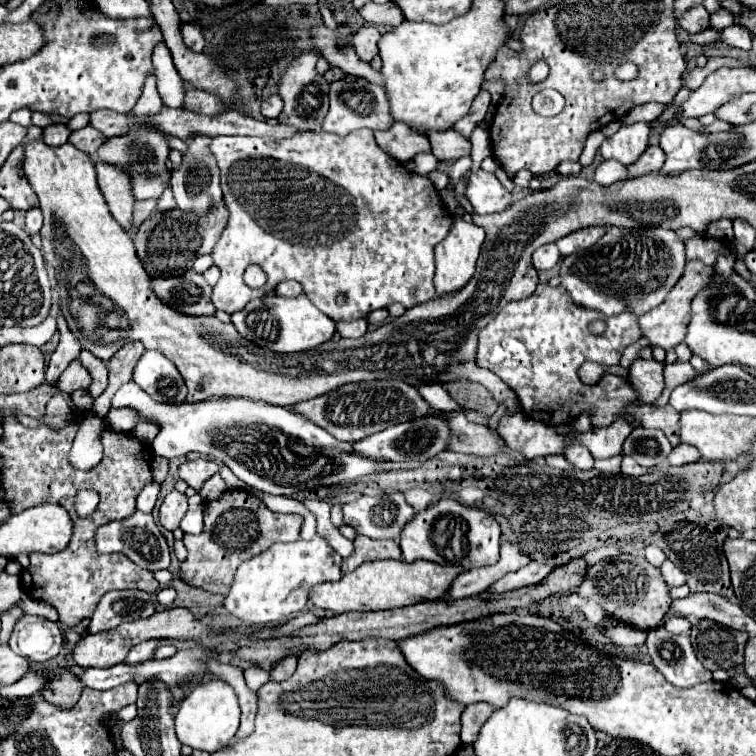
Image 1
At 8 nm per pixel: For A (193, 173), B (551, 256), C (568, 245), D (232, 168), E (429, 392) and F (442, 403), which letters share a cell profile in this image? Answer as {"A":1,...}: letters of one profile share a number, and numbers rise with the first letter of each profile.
{"A":1,"B":2,"C":3,"D":4,"E":5,"F":5}

